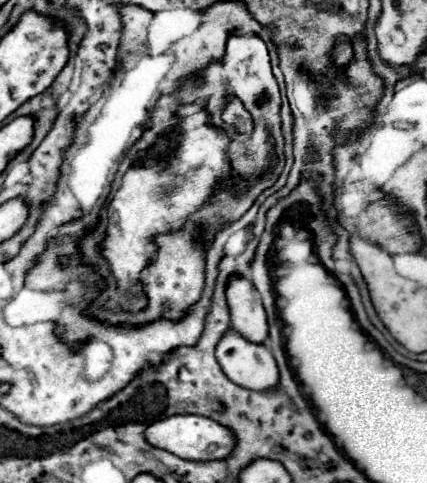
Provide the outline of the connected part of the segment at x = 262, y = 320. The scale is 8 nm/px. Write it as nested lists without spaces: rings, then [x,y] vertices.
[[[232,273],[226,283],[226,303],[230,309],[230,323],[246,339],[266,343],[268,323],[262,303],[254,295],[254,285],[248,277]]]

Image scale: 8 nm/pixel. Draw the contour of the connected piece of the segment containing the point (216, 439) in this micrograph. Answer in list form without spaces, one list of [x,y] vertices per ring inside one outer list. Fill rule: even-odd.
[[[172,415],[166,421],[154,421],[152,425],[146,427],[144,437],[150,445],[164,449],[168,453],[174,453],[182,459],[190,459],[190,461],[224,459],[230,455],[230,451],[234,447],[232,433],[226,427],[222,427],[216,421],[202,417],[202,415]]]

